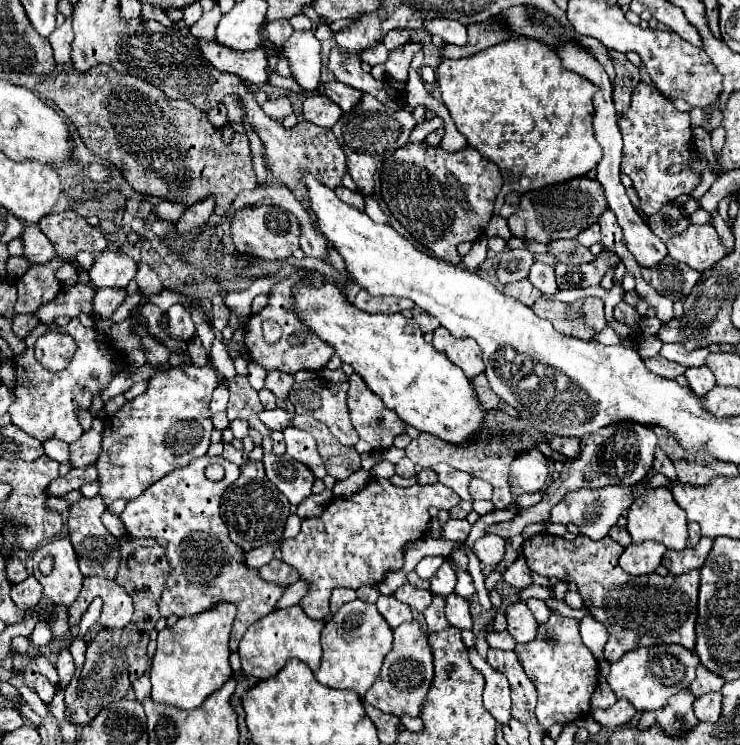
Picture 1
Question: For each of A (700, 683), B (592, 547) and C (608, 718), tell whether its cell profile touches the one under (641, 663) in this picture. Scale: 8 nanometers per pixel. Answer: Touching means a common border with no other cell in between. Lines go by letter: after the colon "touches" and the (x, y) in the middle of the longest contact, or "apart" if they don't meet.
A: touches (694, 676)
B: touches (653, 645)
C: touches (629, 701)

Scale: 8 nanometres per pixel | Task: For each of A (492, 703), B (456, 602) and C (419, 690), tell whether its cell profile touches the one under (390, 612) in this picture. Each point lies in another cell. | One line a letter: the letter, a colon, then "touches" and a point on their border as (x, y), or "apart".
A: apart
B: apart
C: touches (402, 623)

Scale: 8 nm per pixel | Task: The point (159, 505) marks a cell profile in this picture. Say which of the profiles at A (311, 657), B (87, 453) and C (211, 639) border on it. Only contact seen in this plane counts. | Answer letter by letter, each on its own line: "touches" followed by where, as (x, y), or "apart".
A: touches (251, 624)
B: apart
C: touches (211, 609)

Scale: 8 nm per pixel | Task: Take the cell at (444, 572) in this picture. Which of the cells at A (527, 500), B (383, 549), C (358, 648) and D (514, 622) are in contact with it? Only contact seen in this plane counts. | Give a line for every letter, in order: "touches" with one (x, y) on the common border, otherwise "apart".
A: apart
B: apart
C: apart
D: apart

